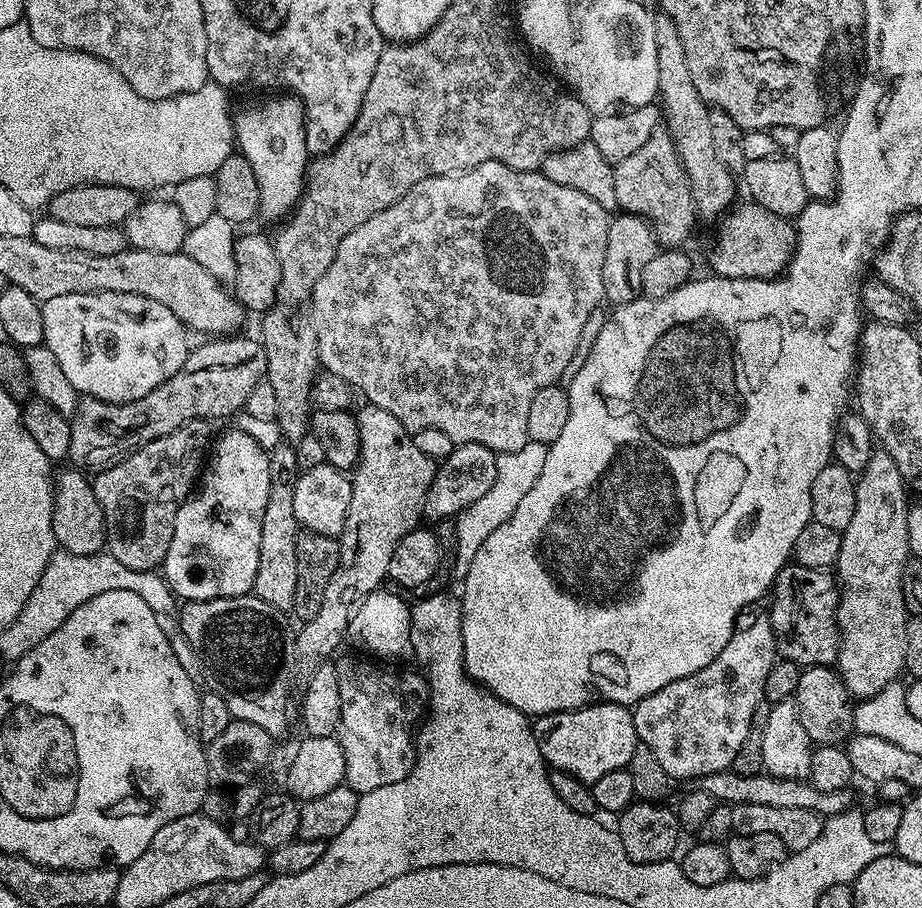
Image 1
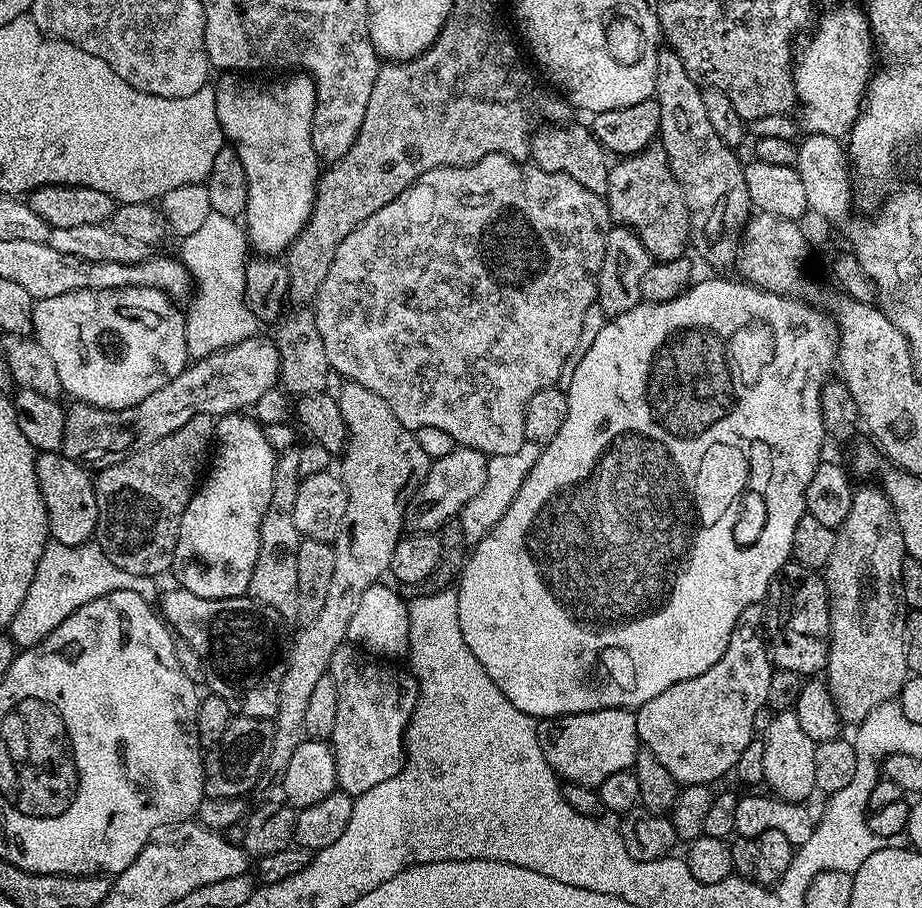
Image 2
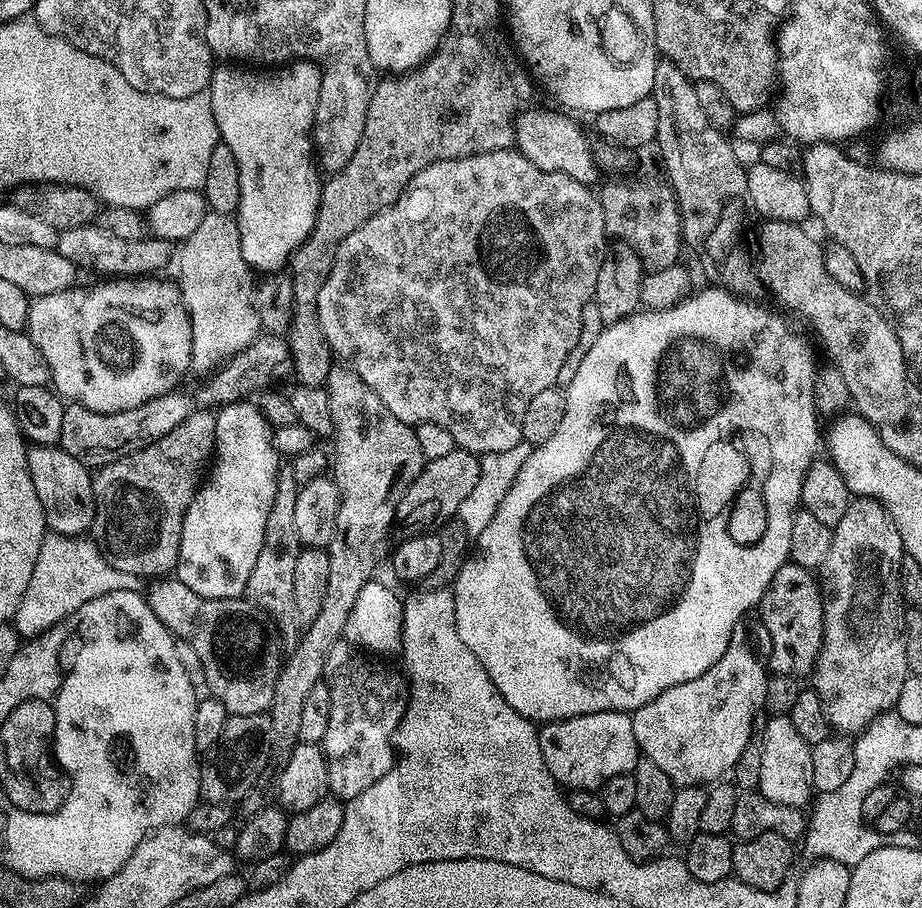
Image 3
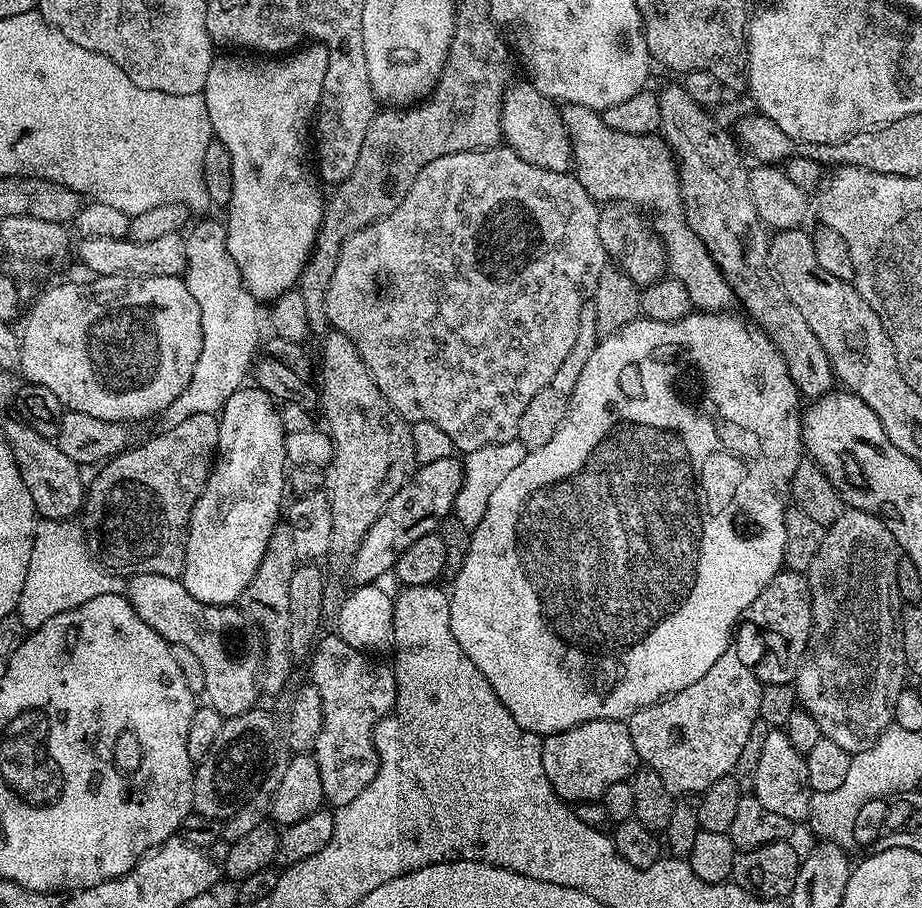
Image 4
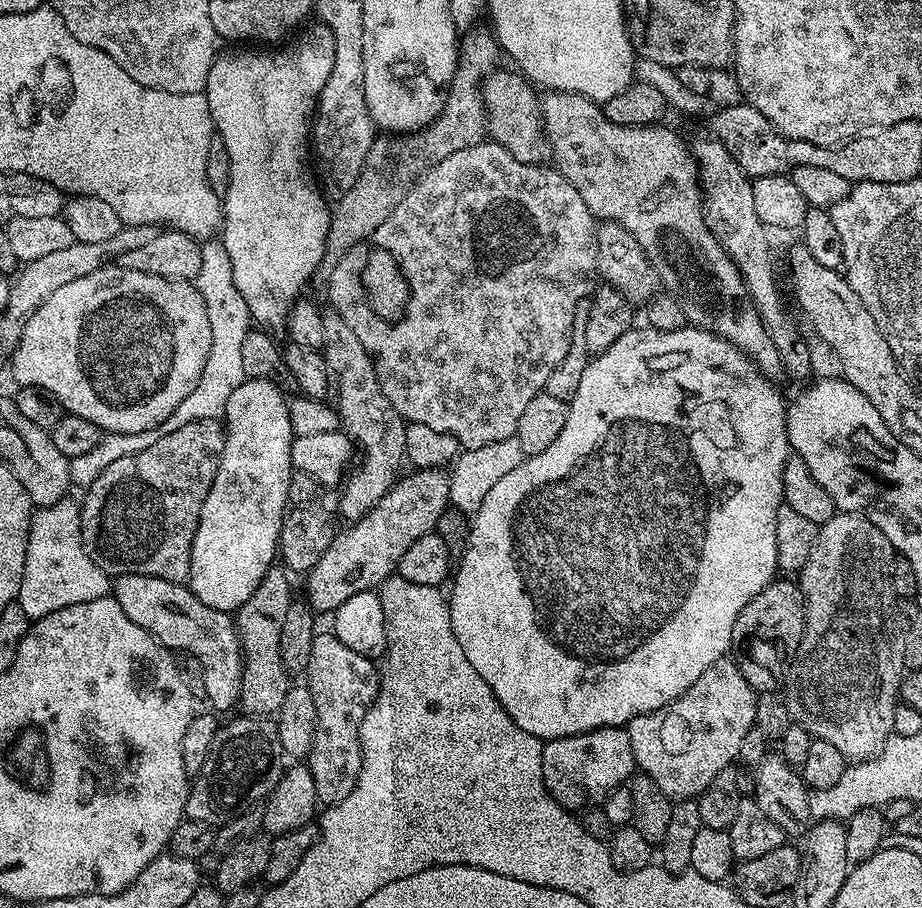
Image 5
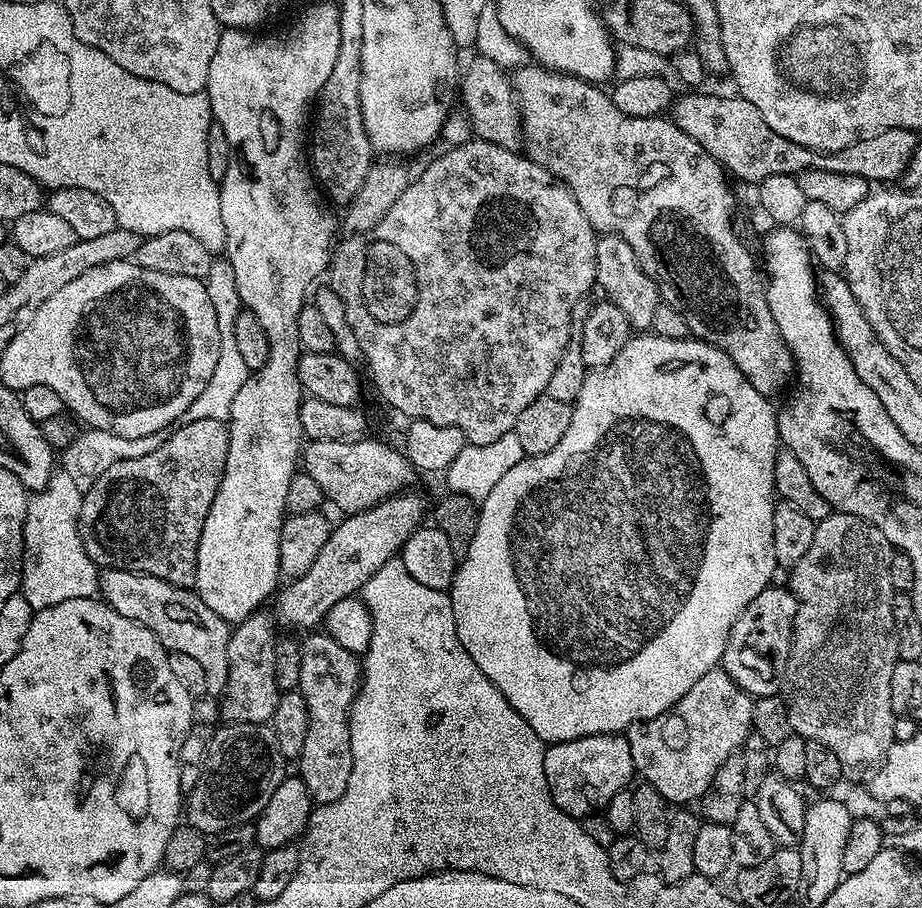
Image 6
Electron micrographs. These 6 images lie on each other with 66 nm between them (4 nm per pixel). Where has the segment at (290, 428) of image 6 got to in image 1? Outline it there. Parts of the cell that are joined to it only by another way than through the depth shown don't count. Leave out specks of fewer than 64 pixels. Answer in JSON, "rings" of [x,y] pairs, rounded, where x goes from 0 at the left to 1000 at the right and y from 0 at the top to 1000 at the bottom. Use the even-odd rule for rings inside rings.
{"rings":[[[299,104],[296,110],[273,115],[257,122],[254,128],[256,159],[259,171],[275,183],[275,196],[280,196],[282,215],[281,237],[308,240],[320,229],[330,213],[332,186],[336,169],[330,151],[330,117],[317,104]],[[254,469],[248,470],[248,476],[243,476],[233,481],[232,492],[228,498],[228,506],[219,520],[219,528],[209,545],[200,552],[200,556],[193,562],[189,570],[189,593],[184,593],[184,606],[180,606],[180,615],[176,622],[176,633],[182,640],[183,648],[196,662],[205,661],[231,661],[232,659],[249,659],[251,656],[268,656],[277,649],[278,633],[280,632],[280,606],[284,601],[284,566],[289,562],[289,548],[293,548],[293,509],[291,499],[271,478],[262,478]]]}

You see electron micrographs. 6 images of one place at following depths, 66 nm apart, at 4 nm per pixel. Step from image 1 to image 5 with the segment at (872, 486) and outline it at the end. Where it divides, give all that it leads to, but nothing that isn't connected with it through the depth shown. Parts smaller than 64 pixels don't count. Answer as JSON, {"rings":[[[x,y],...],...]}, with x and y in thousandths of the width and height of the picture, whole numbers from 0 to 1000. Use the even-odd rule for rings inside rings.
{"rings":[[[908,563],[907,567],[888,578],[883,606],[879,606],[879,615],[874,615],[874,623],[870,623],[870,628],[866,631],[866,642],[872,655],[872,693],[855,732],[848,754],[848,765],[855,779],[856,790],[862,796],[869,797],[884,814],[900,817],[900,822],[909,822],[909,826],[913,826],[916,837],[921,839],[947,837],[957,826],[957,822],[961,822],[964,811],[969,809],[970,782],[974,779],[976,750],[983,743],[978,711],[974,703],[974,694],[970,689],[970,667],[973,657],[967,655],[965,645],[965,619],[969,611],[970,605],[966,597],[961,593],[961,588],[957,588],[957,584],[952,584],[952,579],[948,579],[948,575],[925,564]]]}

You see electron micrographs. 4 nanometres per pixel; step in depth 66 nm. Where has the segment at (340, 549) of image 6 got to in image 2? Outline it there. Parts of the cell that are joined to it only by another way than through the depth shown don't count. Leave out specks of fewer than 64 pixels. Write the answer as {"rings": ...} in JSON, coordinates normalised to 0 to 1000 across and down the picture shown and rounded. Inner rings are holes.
{"rings":[[[496,491],[484,504],[475,504],[464,512],[464,521],[457,533],[451,536],[451,543],[443,552],[440,573],[452,586],[476,587],[477,581],[491,570],[498,569],[499,564],[523,540],[527,533],[527,513],[529,503],[517,493]]]}

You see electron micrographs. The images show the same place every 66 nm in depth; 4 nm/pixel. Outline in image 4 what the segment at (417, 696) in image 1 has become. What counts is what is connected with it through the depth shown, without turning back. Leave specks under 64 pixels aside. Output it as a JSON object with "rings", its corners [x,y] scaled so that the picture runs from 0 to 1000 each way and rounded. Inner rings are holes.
{"rings":[[[363,698],[354,700],[342,710],[336,722],[336,732],[338,731],[336,752],[344,758],[349,771],[349,802],[345,807],[341,834],[346,856],[349,857],[351,885],[366,891],[384,883],[384,879],[388,879],[388,874],[393,874],[393,870],[397,870],[397,866],[401,866],[401,861],[410,852],[412,836],[408,829],[403,807],[407,806],[410,794],[416,792],[430,779],[430,742],[422,732],[421,736],[416,731],[403,732],[399,728],[402,726],[396,719],[371,707],[369,700]]]}

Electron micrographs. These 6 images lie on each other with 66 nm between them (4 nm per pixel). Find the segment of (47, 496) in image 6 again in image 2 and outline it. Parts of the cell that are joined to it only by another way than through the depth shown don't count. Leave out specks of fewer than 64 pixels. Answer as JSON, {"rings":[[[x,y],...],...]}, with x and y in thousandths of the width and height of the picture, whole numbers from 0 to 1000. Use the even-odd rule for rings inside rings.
{"rings":[[[53,597],[46,606],[46,615],[41,615],[37,641],[33,641],[33,650],[28,650],[28,659],[24,659],[20,676],[15,676],[11,704],[18,715],[36,714],[60,692],[67,689],[80,672],[93,667],[93,663],[102,663],[102,659],[111,659],[124,650],[141,650],[155,661],[165,663],[171,656],[169,643],[170,640],[164,634],[137,632],[137,628],[124,623],[103,597],[85,601]]]}

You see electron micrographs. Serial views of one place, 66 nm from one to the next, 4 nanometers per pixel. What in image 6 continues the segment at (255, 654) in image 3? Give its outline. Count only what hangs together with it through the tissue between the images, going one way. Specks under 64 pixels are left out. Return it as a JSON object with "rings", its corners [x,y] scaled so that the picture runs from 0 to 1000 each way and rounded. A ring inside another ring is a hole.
{"rings":[[[114,626],[108,631],[107,660],[117,665],[132,681],[141,681],[154,689],[158,689],[171,703],[171,707],[183,718],[202,720],[211,725],[223,738],[223,760],[226,767],[238,768],[245,756],[247,746],[247,702],[249,688],[211,651],[193,645],[184,645],[184,641],[176,641],[176,637],[155,634],[141,628]]]}

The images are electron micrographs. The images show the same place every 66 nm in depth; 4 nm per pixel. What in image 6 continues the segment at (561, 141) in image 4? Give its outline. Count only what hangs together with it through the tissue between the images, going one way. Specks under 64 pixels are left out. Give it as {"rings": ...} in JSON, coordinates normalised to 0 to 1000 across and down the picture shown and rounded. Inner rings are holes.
{"rings":[[[516,59],[513,63],[504,75],[502,72],[497,88],[497,110],[503,113],[502,127],[507,128],[515,153],[526,154],[536,161],[563,164],[566,159],[564,116],[560,113],[556,89],[552,80],[530,62]]]}

